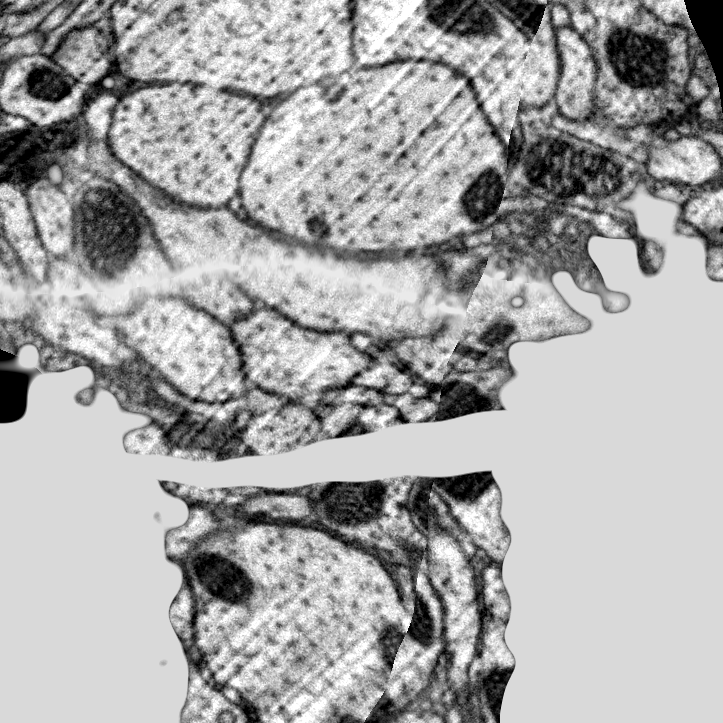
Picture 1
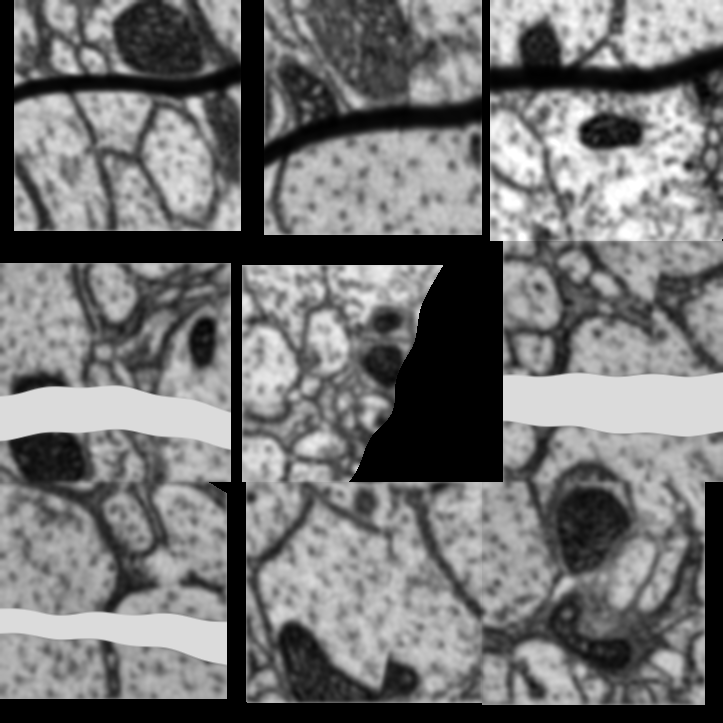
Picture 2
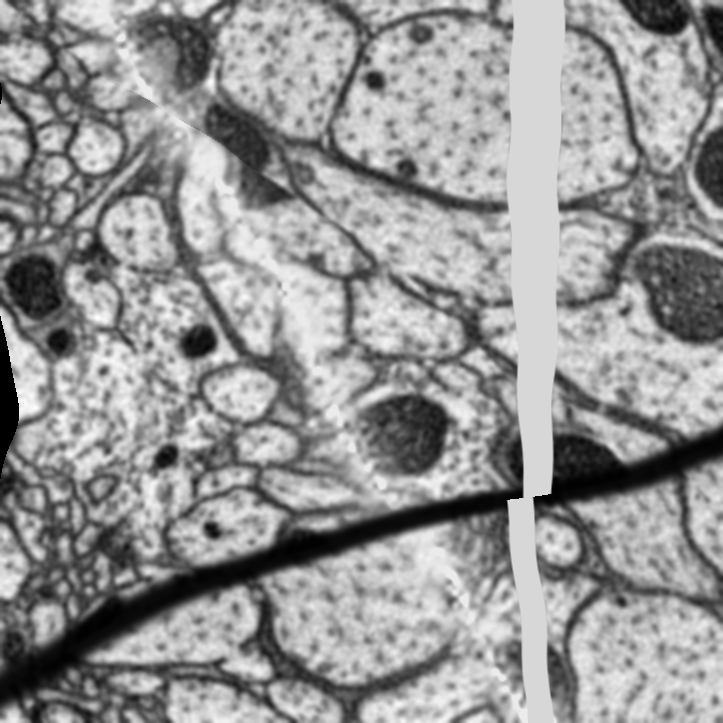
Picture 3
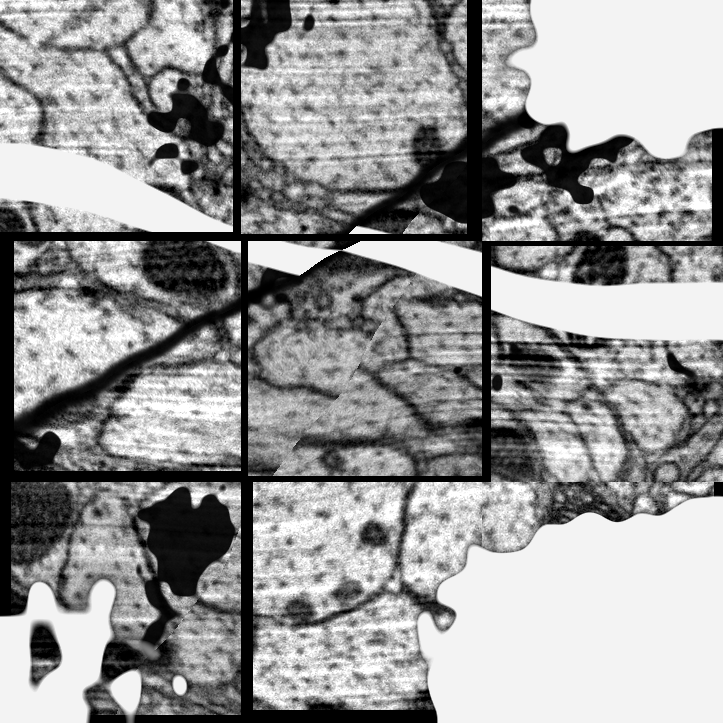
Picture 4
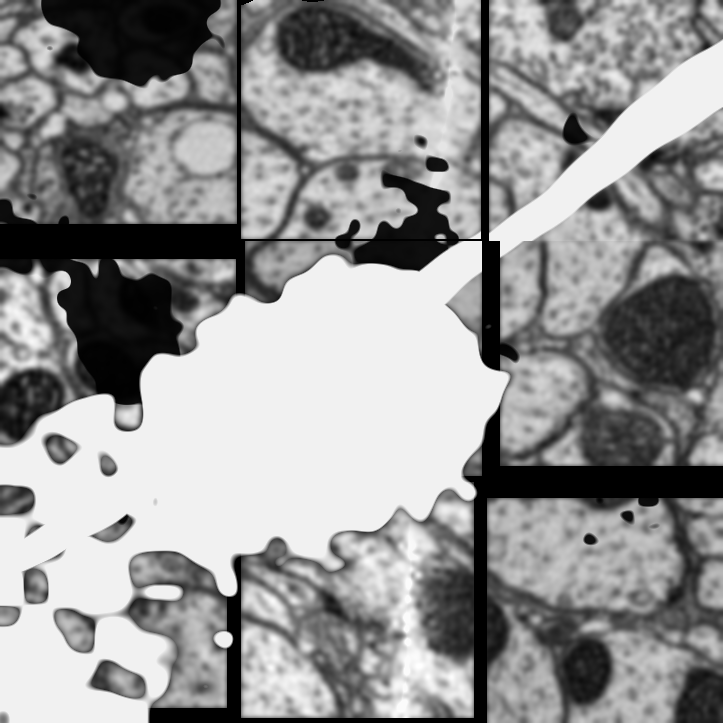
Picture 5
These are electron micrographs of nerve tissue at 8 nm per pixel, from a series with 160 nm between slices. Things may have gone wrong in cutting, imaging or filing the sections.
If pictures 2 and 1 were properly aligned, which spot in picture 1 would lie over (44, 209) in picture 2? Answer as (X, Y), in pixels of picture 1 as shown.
(255, 229)

